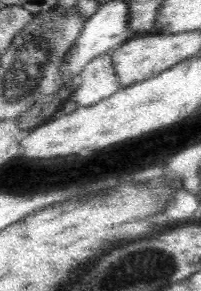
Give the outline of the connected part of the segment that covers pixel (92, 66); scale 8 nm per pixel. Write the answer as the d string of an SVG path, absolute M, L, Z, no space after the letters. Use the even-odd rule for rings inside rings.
M110 54L100 55L82 70L79 84L70 93L77 107L90 107L120 90Z

